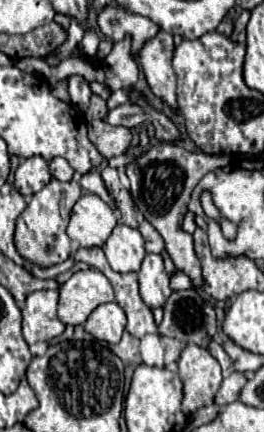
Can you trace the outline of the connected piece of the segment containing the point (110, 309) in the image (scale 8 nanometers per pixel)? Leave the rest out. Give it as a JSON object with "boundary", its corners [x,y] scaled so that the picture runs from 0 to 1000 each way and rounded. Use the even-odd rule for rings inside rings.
{"boundary":[[[428,697],[375,706],[314,748],[314,762],[383,789],[443,794],[458,785],[458,771],[473,766],[473,748],[481,738],[466,715]]]}

